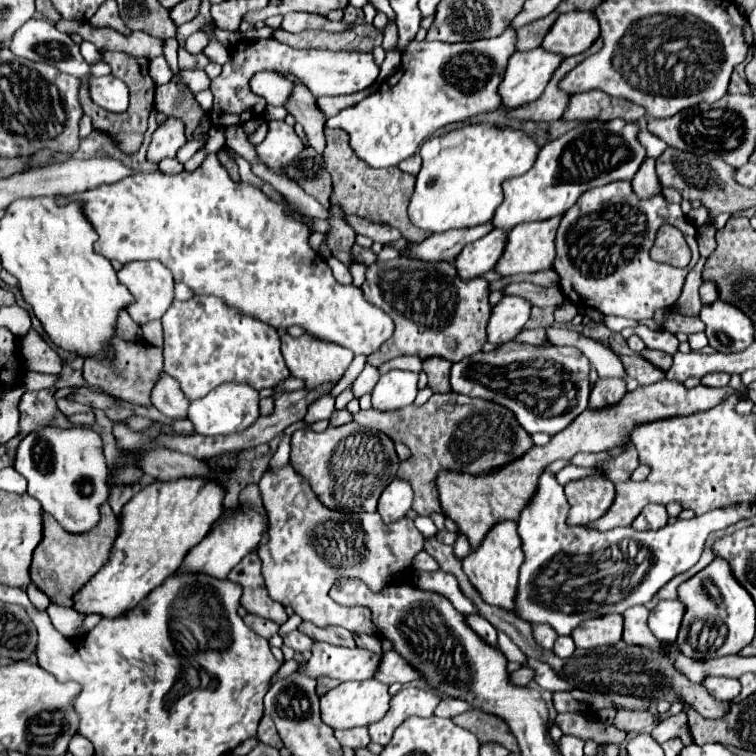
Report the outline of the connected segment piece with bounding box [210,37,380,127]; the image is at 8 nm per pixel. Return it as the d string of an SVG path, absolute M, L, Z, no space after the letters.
M240 39L232 53L230 63L222 65L222 73L212 79L210 91L214 93L214 107L212 107L212 123L226 127L226 125L242 125L252 117L262 115L266 109L265 99L260 95L252 95L248 89L248 79L252 79L258 71L276 71L276 73L290 73L306 85L314 97L324 95L348 95L370 87L378 77L378 65L372 59L372 53L356 53L356 51L322 51L322 49L294 49L286 43L276 39Z

